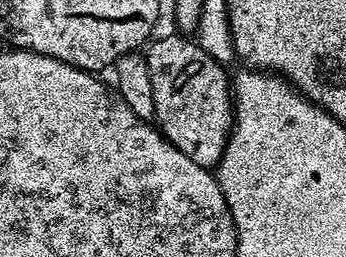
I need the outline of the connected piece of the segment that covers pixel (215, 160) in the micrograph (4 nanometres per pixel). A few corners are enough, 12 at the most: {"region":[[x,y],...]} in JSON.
{"region":[[182,33],[144,51],[163,139],[214,169],[232,79]]}

